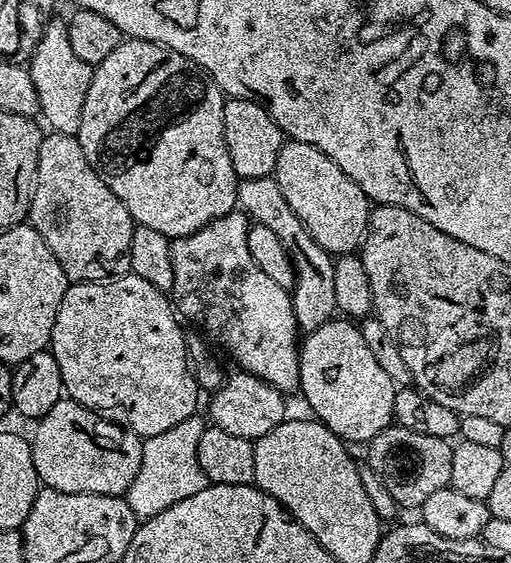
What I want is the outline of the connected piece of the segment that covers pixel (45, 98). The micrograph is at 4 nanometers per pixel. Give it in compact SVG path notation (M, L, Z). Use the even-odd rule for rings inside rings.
M52 19L44 26L40 40L36 42L27 62L28 74L34 79L38 91L40 113L48 120L48 129L67 137L75 137L82 127L82 105L86 103L86 91L90 91L93 66L87 65L70 47L68 27L63 20Z

